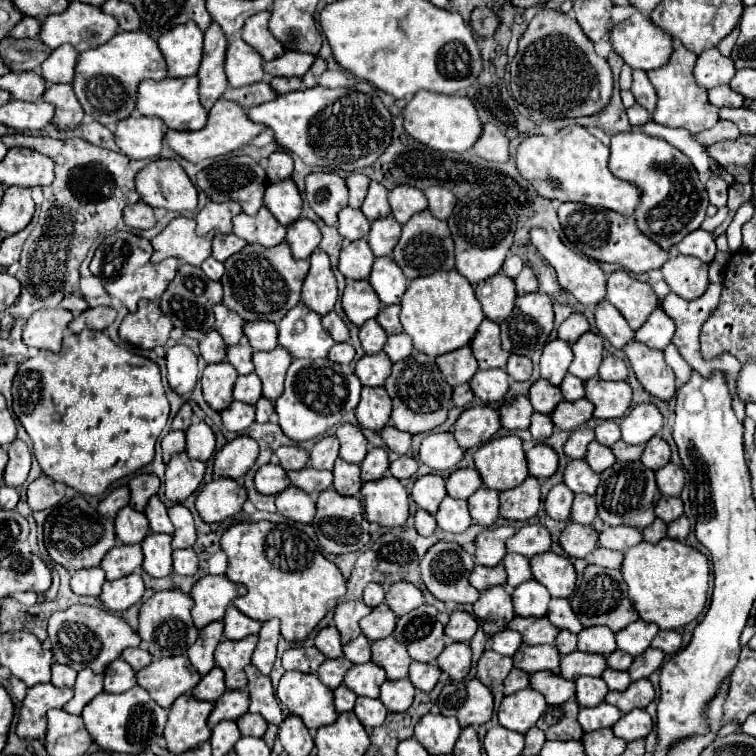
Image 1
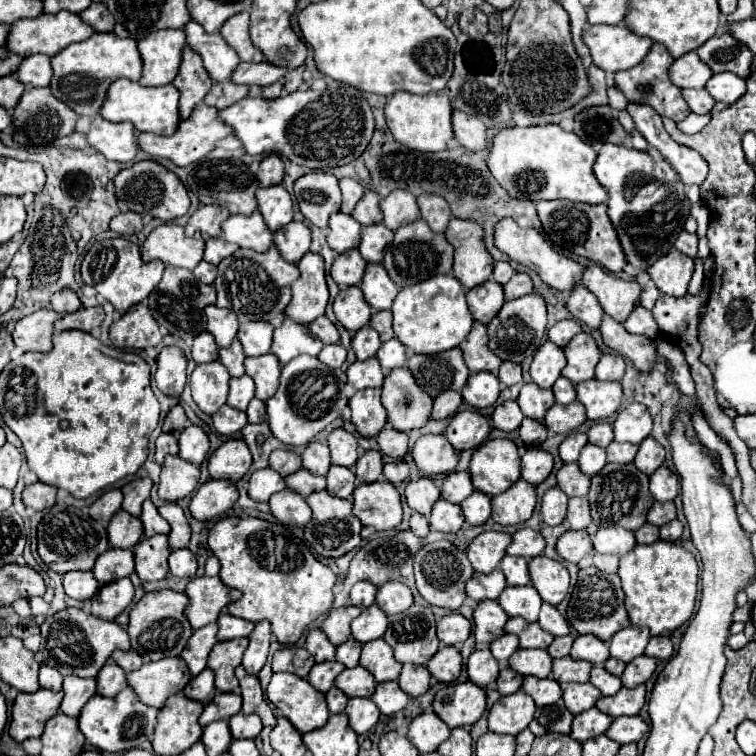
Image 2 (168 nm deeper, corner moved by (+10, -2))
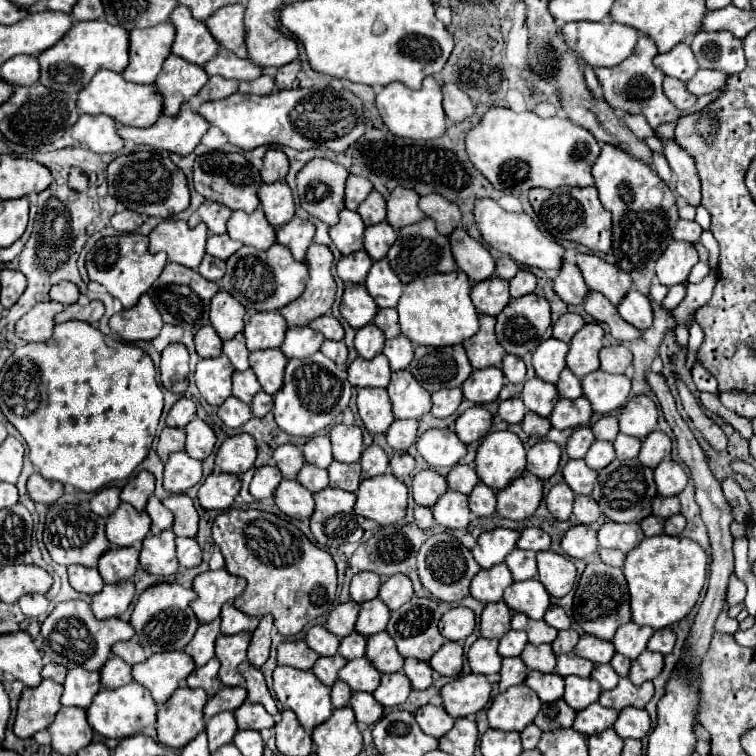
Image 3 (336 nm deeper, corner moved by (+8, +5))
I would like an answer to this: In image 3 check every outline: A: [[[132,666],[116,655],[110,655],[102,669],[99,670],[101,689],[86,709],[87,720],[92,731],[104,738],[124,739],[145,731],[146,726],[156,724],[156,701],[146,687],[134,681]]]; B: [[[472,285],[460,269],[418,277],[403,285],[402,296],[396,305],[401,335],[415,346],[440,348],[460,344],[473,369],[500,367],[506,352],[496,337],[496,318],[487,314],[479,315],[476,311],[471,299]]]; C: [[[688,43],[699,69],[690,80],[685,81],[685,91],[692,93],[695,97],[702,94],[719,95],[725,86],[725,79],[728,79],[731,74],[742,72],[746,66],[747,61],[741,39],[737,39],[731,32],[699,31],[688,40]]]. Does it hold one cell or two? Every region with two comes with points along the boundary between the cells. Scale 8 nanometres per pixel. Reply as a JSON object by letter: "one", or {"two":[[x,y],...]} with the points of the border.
{"A":{"two":[[132,678],[128,683],[119,687],[101,687]]},"B":{"two":[[479,315],[477,332],[460,344]]},"C":{"two":[[699,69],[708,68],[719,71],[727,76]]}}

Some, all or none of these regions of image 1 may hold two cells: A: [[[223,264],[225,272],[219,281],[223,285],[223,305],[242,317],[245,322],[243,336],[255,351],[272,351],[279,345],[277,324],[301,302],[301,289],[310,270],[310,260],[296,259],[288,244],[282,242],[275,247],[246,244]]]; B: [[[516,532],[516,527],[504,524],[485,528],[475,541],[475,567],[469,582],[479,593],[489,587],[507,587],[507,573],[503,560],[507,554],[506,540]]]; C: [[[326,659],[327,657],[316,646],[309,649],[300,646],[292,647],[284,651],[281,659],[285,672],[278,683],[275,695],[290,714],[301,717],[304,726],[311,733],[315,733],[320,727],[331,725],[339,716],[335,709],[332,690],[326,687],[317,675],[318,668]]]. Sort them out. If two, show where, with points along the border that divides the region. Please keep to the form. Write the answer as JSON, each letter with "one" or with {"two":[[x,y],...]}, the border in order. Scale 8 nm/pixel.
{"A":{"two":[[245,322],[260,319],[270,320],[276,324]]},"B":{"two":[[502,563],[499,562],[494,566],[475,564]]},"C":{"two":[[285,671],[296,670],[316,674]]}}

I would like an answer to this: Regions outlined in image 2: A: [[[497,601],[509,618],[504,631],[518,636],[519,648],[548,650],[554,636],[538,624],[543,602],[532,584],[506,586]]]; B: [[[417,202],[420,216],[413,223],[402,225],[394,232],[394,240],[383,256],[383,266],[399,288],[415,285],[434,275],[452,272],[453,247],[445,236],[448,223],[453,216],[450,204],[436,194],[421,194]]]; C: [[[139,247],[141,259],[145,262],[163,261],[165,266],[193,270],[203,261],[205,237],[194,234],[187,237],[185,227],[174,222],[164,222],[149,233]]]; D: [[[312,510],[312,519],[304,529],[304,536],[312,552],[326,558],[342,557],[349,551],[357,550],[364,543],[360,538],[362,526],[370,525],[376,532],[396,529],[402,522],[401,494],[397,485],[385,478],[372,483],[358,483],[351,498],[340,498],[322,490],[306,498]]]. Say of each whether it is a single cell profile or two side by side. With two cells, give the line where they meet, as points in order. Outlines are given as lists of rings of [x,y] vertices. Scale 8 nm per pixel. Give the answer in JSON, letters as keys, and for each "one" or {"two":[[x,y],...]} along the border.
{"A":{"two":[[509,618],[522,616],[527,621],[537,622]]},"B":{"two":[[421,215],[432,230],[444,234]]},"C":"one","D":{"two":[[351,498],[351,513],[363,525]]}}

